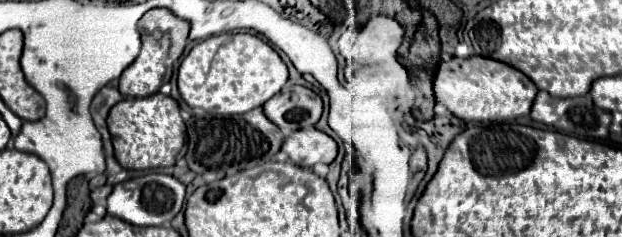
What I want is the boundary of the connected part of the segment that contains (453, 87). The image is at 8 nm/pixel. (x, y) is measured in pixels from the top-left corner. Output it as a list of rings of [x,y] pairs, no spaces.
[[[451,57],[441,61],[433,77],[435,101],[445,105],[461,121],[507,121],[527,115],[537,95],[535,83],[521,71],[487,57]]]

